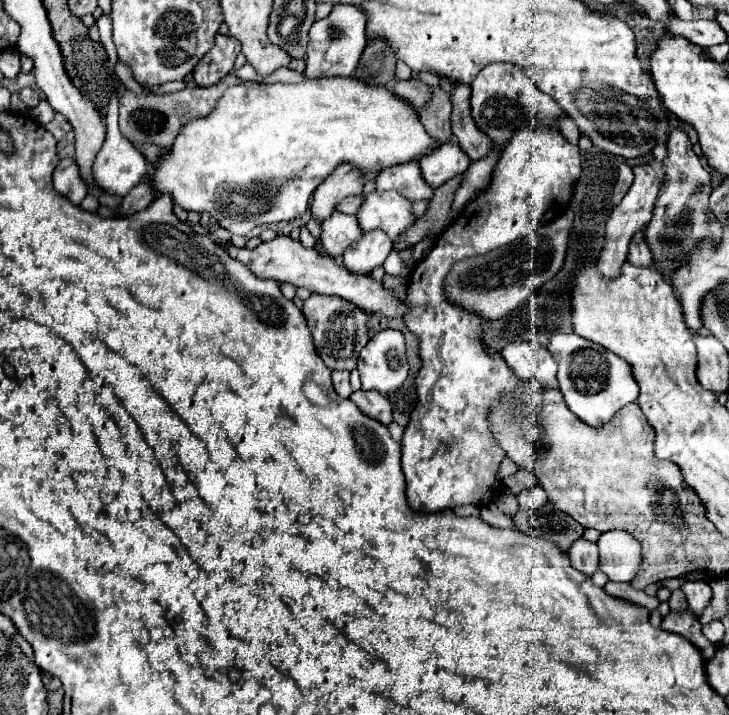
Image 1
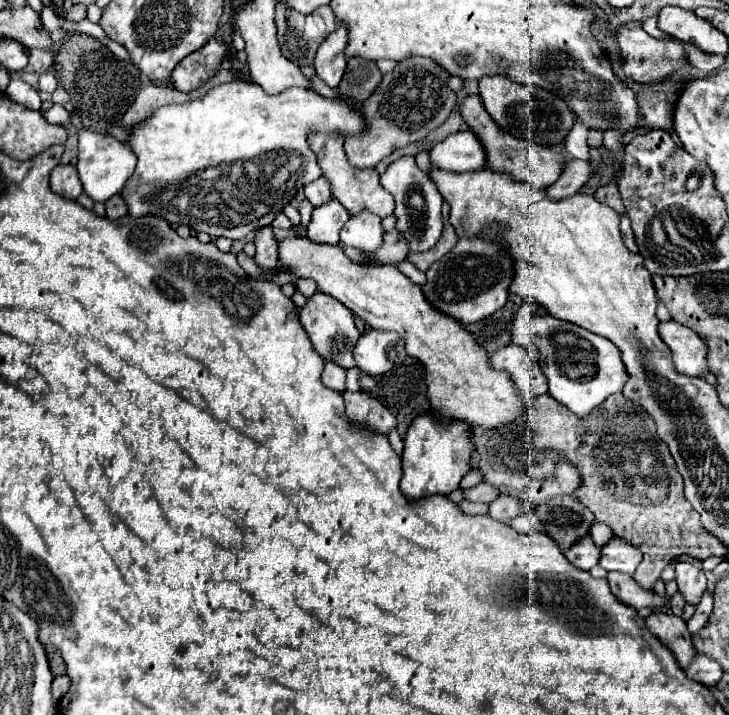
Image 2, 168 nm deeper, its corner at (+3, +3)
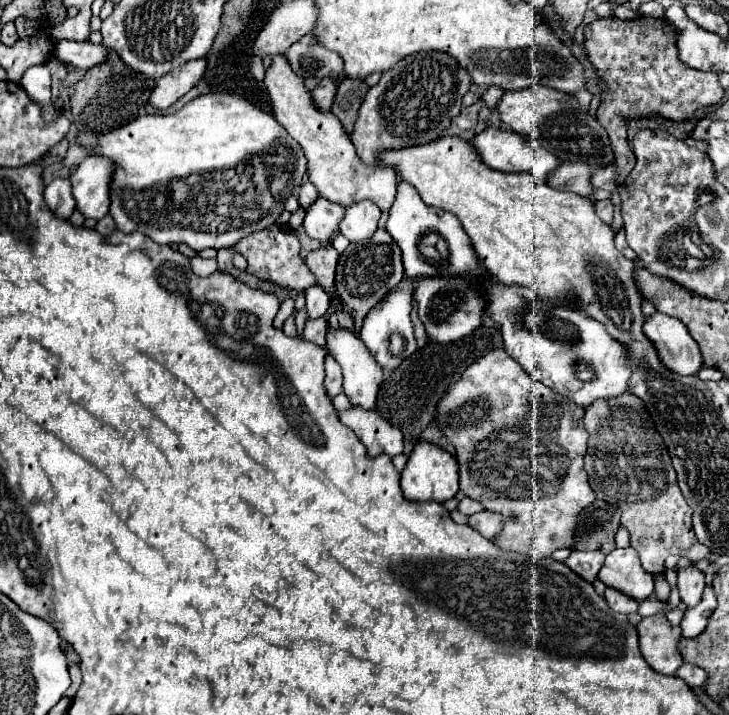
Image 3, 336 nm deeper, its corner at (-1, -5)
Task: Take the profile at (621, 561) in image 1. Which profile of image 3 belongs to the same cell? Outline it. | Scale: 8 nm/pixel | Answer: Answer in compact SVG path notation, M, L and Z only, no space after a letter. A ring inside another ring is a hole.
M632 547L614 549L612 553L608 553L598 579L606 587L612 587L640 603L654 591L652 575L642 567L640 557Z

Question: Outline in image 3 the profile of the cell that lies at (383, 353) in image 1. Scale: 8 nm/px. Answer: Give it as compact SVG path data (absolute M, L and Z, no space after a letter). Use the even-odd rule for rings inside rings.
M402 279L392 293L380 301L378 305L374 305L374 309L364 317L364 325L360 331L360 339L364 341L364 345L368 347L368 351L374 355L374 359L380 363L382 369L396 369L406 357L410 357L416 351L416 339L414 339L414 323L410 319L412 313L412 293L414 293L414 285L408 279ZM392 335L400 335L402 337L402 349L400 351L392 351Z

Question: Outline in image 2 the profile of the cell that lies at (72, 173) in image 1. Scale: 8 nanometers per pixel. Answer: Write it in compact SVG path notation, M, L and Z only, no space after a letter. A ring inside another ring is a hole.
M56 165L50 175L50 187L54 193L58 193L66 199L76 199L82 193L82 183L80 183L76 167L74 165Z

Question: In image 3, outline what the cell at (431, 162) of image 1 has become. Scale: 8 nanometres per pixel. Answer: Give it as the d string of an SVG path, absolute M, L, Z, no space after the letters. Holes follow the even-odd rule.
M484 129L474 137L474 147L482 161L496 171L530 171L532 159L542 159L542 171L552 173L554 165L558 165L558 155L542 149L534 141L526 141L526 137L504 131L504 129Z

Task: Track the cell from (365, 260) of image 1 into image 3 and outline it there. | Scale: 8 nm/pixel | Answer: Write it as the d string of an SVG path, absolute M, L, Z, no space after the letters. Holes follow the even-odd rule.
M358 201L354 205L348 205L346 213L342 217L340 233L348 241L370 239L374 235L374 231L378 229L380 215L382 215L382 211L372 201Z

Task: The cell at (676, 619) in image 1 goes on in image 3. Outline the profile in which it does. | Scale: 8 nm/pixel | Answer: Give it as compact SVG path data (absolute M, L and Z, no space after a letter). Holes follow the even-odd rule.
M656 613L652 617L644 617L636 629L646 663L662 675L674 675L682 665L682 657L678 653L680 627L672 625L666 615Z

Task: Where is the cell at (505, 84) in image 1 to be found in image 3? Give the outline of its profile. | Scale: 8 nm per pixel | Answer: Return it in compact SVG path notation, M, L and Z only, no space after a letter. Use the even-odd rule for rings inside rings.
M534 85L522 91L506 91L498 103L502 121L516 133L528 135L548 151L556 153L562 161L590 161L592 165L614 163L614 151L606 129L588 113L580 111L578 99L544 85Z

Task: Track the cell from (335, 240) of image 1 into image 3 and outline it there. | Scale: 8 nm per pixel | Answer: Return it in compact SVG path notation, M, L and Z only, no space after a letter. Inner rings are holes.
M318 197L314 205L306 209L304 227L308 237L318 239L322 245L328 245L334 241L334 237L340 233L340 221L344 217L344 207L334 205L332 201L326 201L324 197Z

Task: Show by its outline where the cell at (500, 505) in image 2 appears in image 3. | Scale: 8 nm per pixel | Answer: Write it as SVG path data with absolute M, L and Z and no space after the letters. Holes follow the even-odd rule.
M482 511L482 513L470 515L468 523L470 523L472 529L476 529L478 533L482 533L486 539L492 539L494 535L498 535L498 531L502 527L502 517L498 513Z

